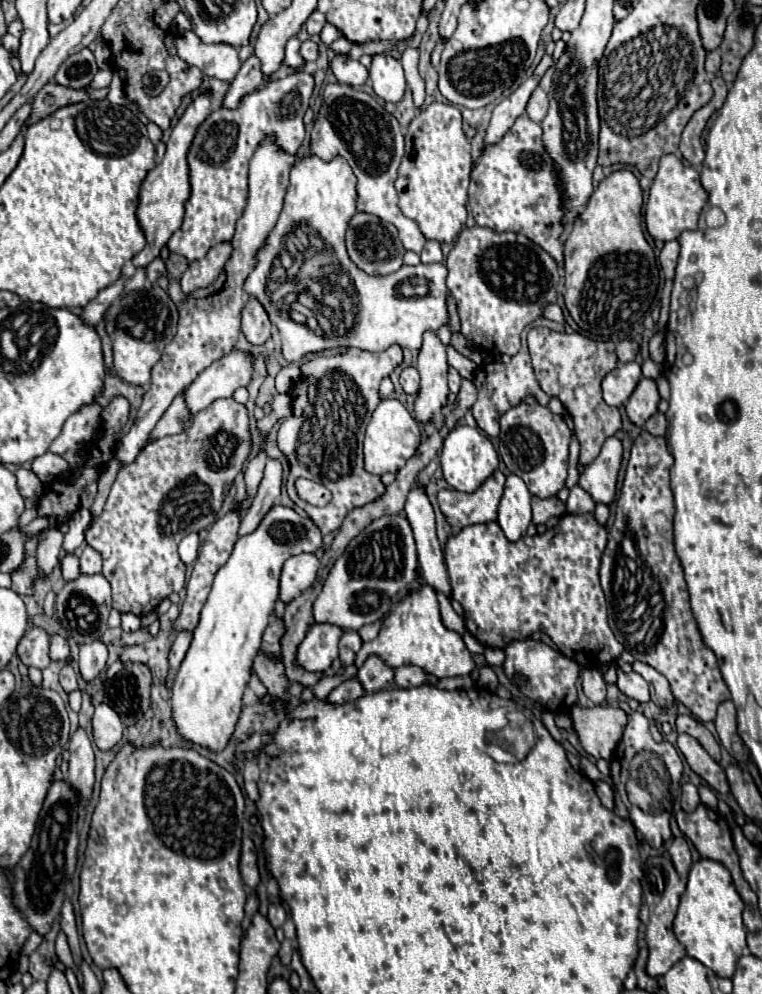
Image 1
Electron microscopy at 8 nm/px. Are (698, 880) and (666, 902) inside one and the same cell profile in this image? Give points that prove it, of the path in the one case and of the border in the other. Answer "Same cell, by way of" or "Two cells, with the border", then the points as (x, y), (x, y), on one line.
Two cells, with the border (686, 882), (686, 889), (680, 898), (678, 911), (673, 921), (673, 933), (684, 945), (687, 956)

